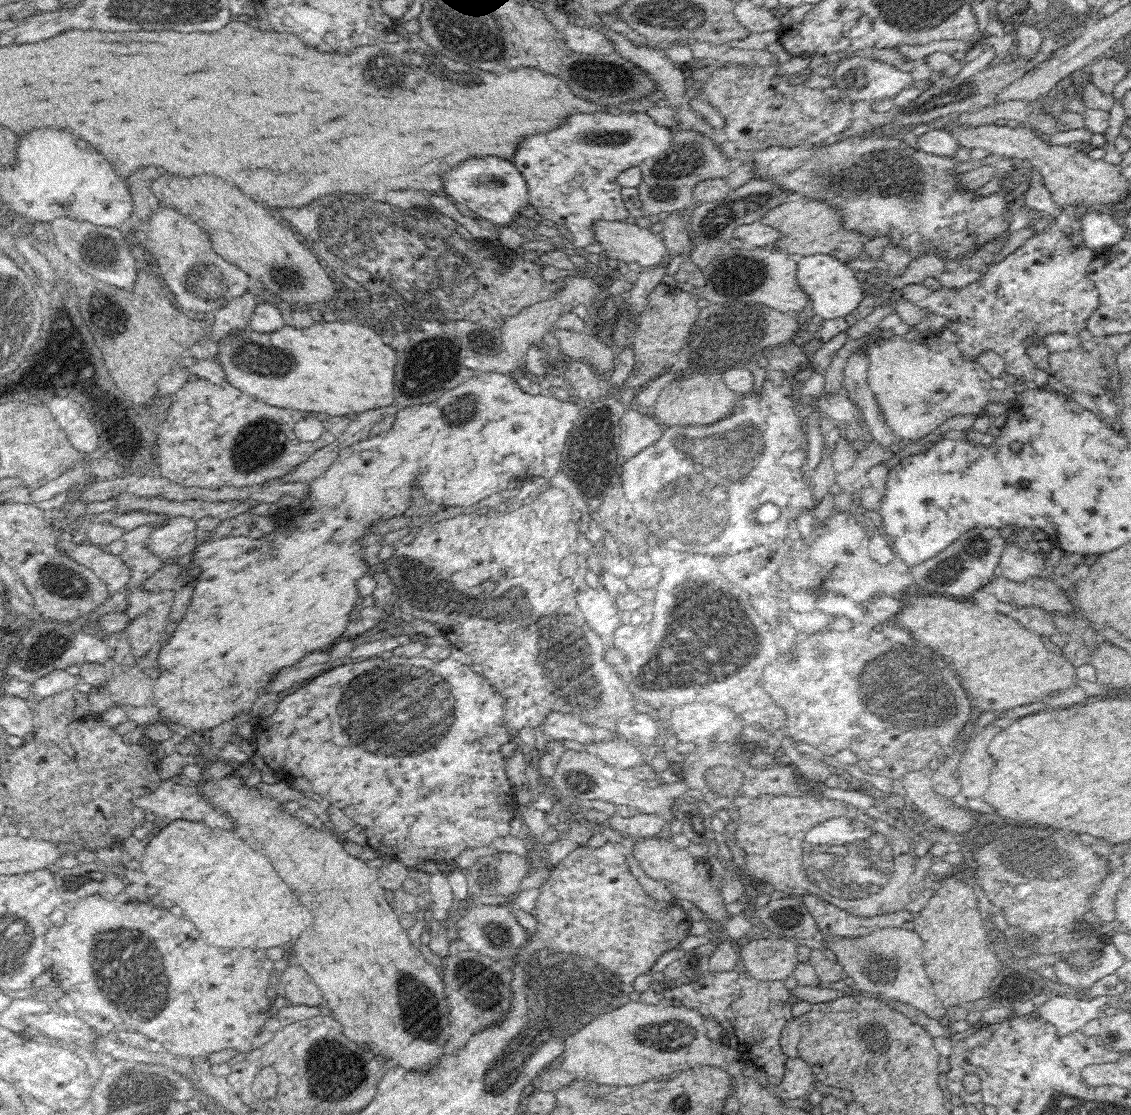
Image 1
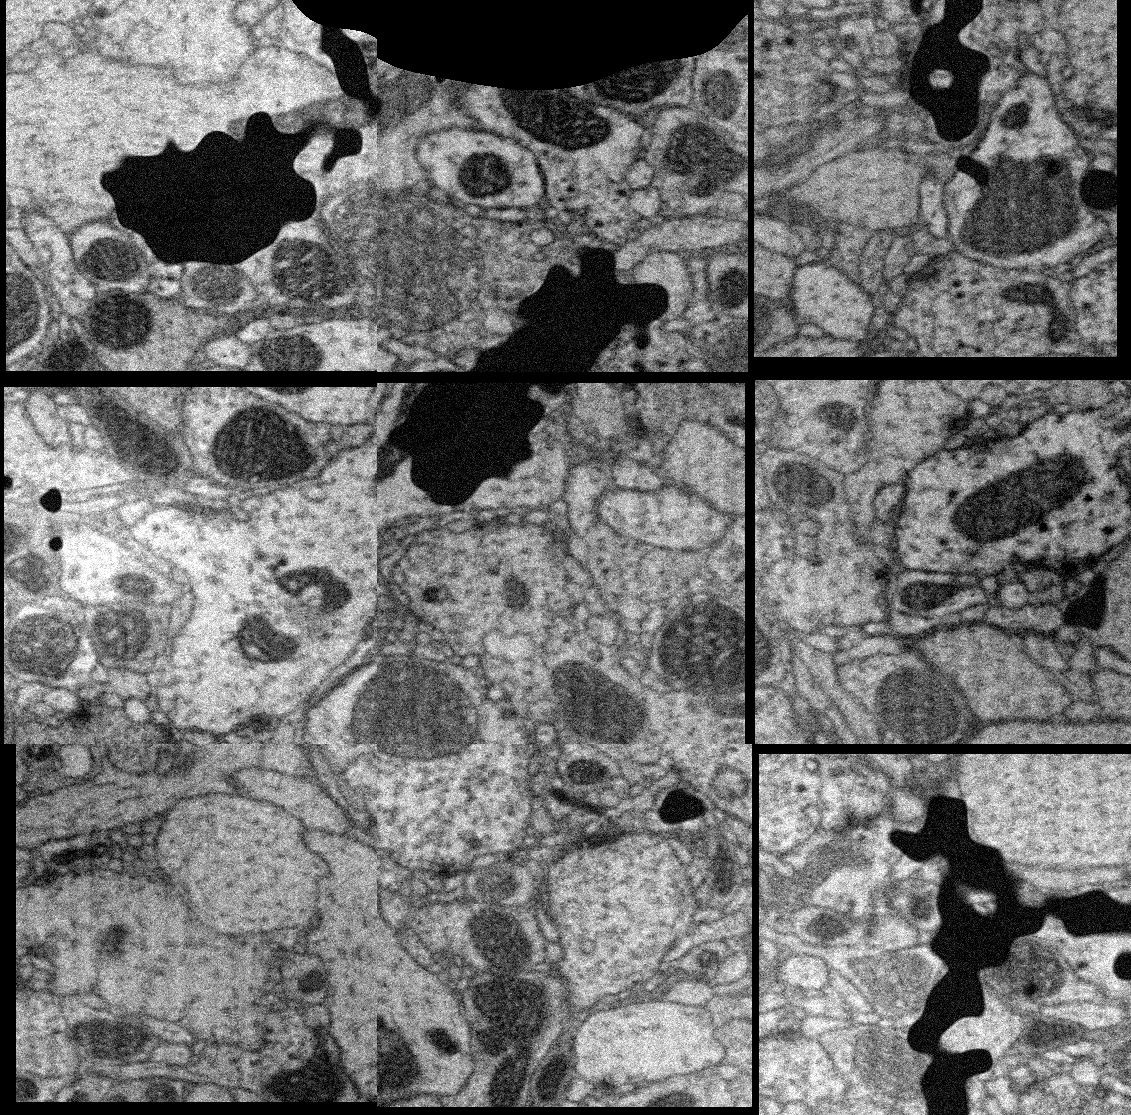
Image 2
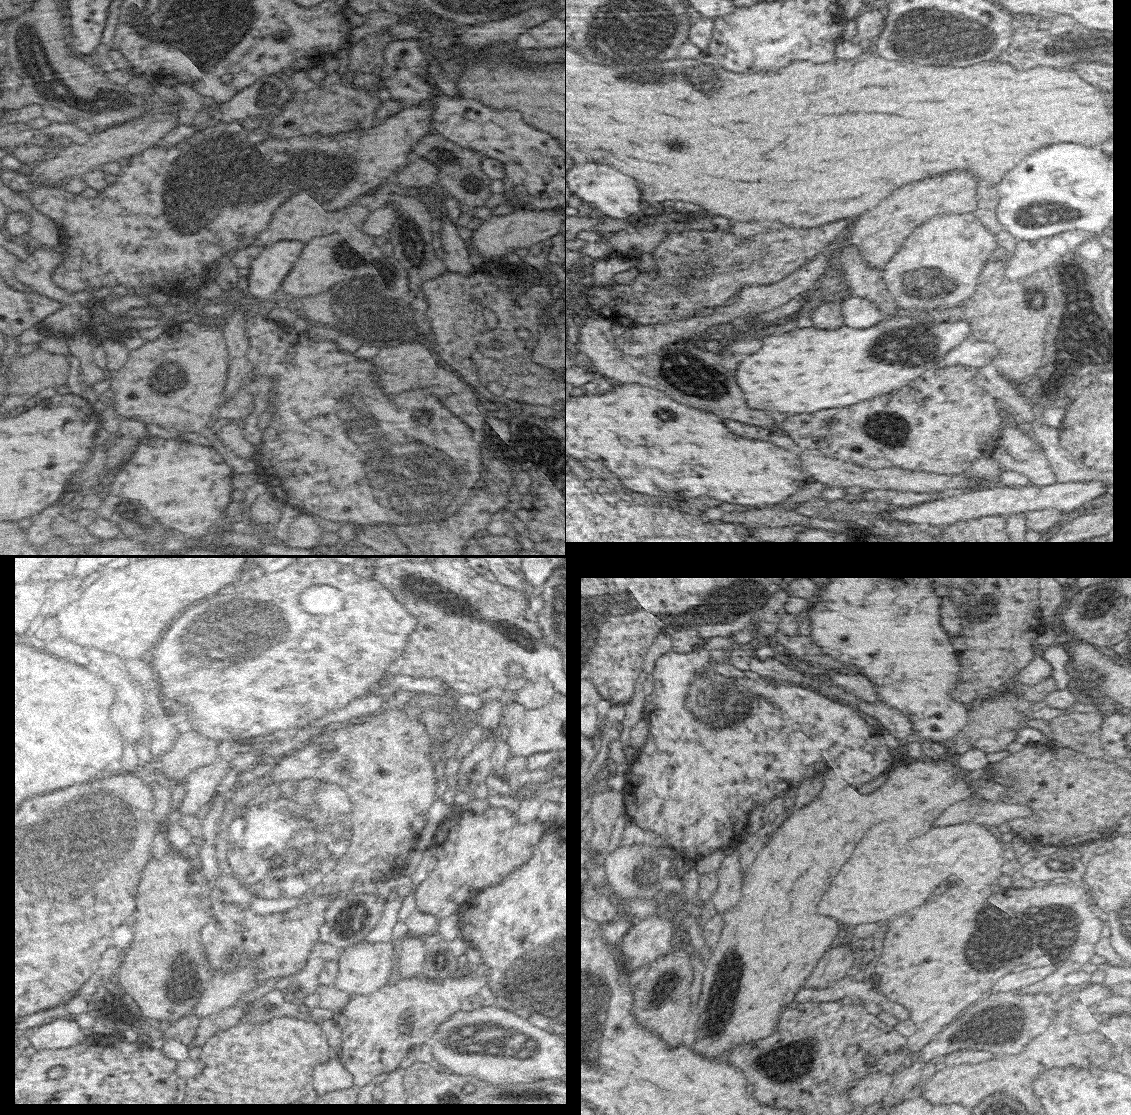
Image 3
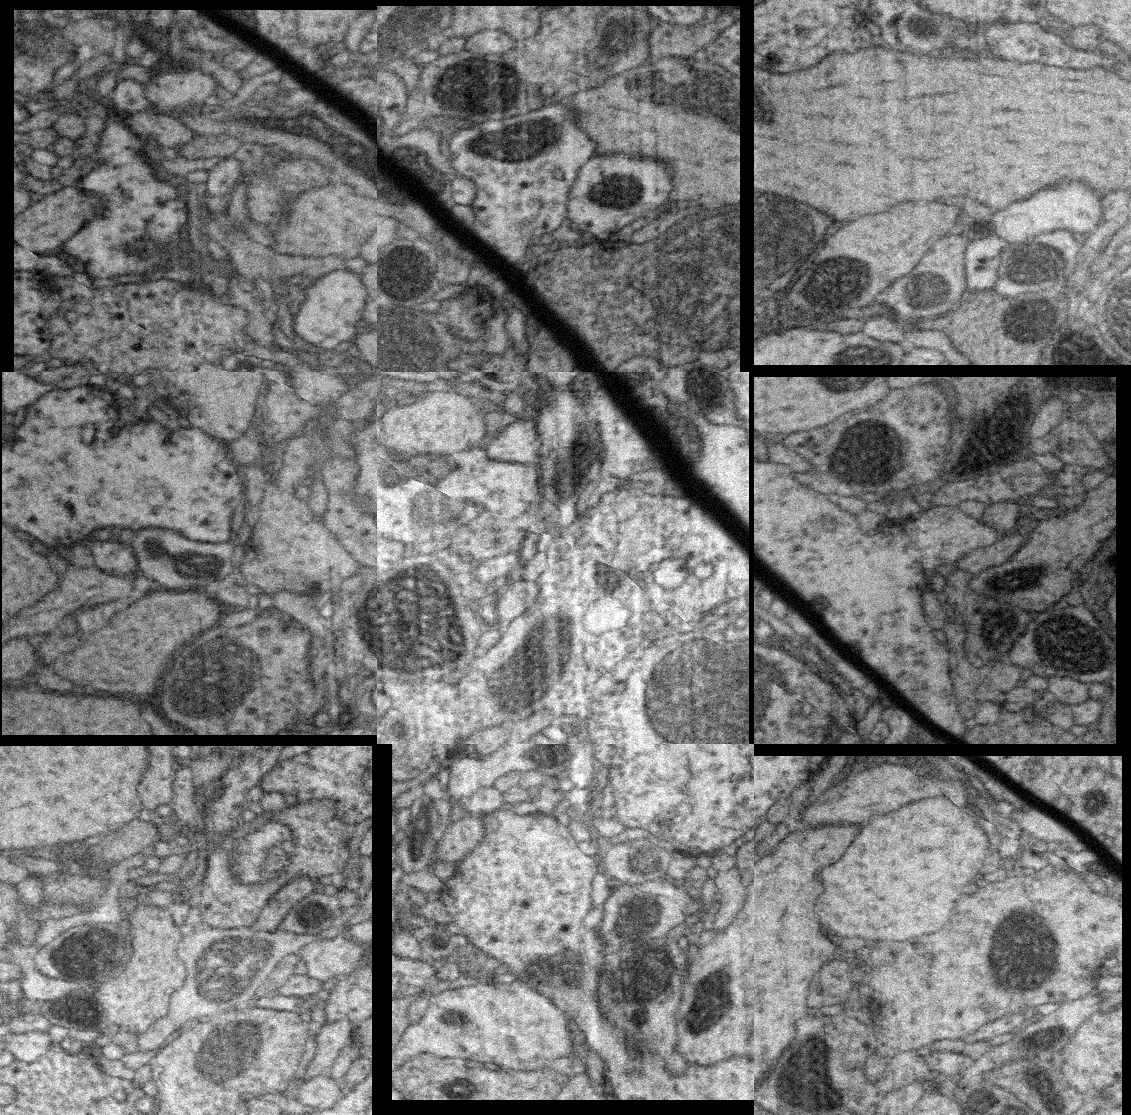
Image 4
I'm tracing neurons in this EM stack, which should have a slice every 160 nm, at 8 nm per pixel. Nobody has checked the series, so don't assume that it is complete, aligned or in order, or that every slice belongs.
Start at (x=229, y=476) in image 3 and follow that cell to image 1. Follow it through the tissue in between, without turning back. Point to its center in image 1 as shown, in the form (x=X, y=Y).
(x=1086, y=489)

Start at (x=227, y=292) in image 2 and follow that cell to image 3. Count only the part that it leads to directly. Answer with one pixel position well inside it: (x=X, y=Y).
(x=935, y=268)

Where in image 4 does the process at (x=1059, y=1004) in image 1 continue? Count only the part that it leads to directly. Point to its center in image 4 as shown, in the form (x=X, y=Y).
(x=29, y=1046)

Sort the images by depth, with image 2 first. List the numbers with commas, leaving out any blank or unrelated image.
2, 4, 1, 3

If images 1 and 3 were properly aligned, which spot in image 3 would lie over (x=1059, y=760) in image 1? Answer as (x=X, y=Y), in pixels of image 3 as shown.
(x=51, y=718)

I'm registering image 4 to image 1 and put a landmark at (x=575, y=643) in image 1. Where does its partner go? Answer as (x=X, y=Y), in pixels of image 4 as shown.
(x=542, y=627)

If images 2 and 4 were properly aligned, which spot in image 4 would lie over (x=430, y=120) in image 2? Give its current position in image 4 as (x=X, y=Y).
(x=681, y=128)

